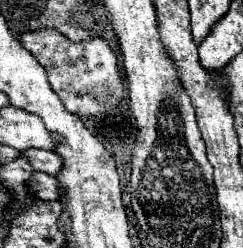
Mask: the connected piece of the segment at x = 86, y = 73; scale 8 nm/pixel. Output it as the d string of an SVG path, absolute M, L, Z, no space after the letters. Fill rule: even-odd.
M36 30L22 34L20 42L46 68L48 82L68 112L78 116L98 116L120 104L124 94L122 78L118 74L116 56L102 38L72 42L56 30Z

